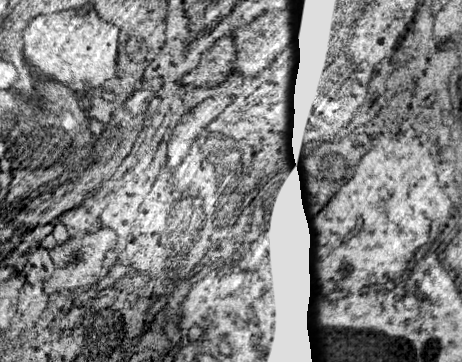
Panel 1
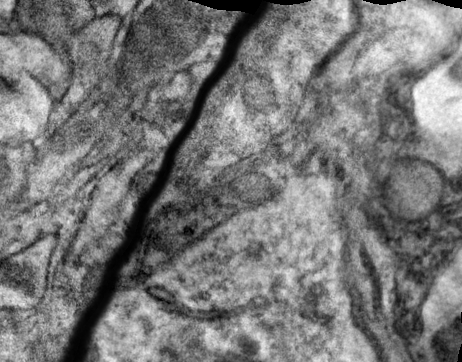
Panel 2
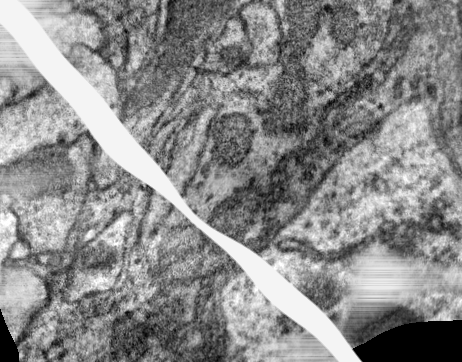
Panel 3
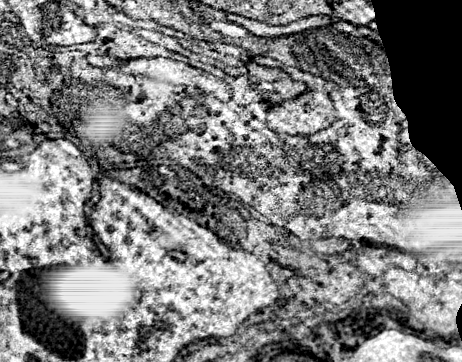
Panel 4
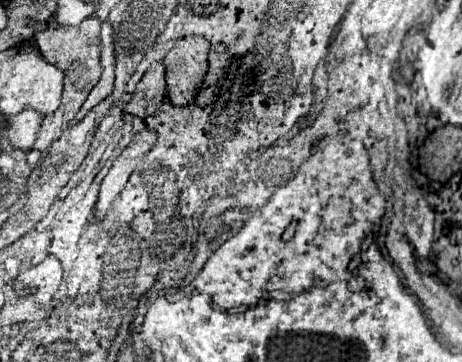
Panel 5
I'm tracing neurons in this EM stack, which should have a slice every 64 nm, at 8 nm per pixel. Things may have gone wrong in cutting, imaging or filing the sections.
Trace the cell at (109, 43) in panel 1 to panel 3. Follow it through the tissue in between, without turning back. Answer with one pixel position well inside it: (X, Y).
(56, 34)

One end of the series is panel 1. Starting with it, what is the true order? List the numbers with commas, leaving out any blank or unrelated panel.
1, 5, 4, 2, 3

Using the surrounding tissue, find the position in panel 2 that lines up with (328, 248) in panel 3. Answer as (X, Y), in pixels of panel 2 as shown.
(198, 308)

